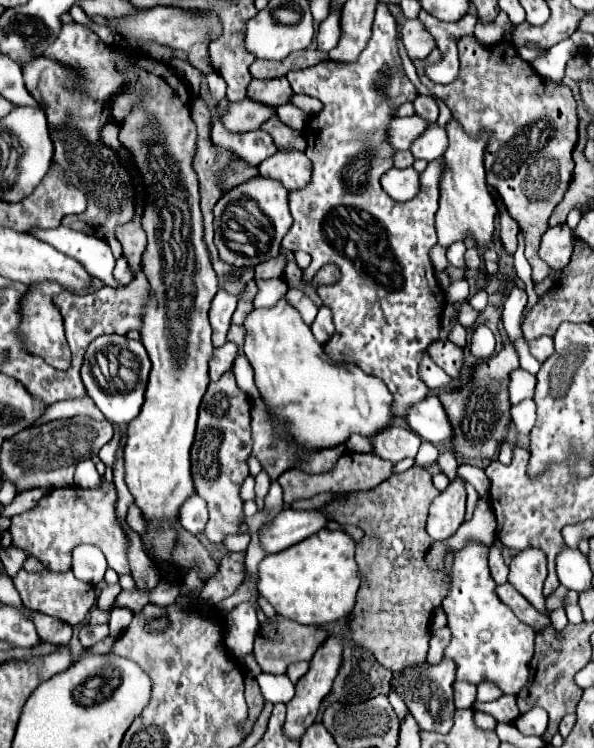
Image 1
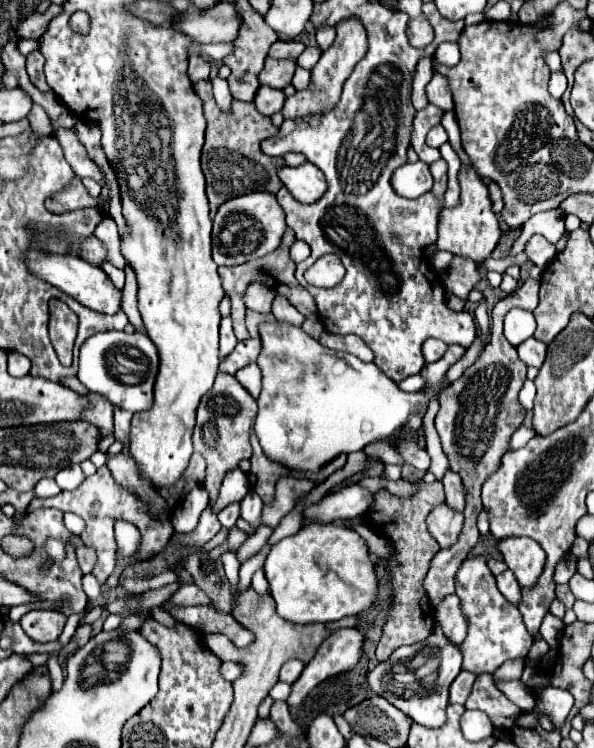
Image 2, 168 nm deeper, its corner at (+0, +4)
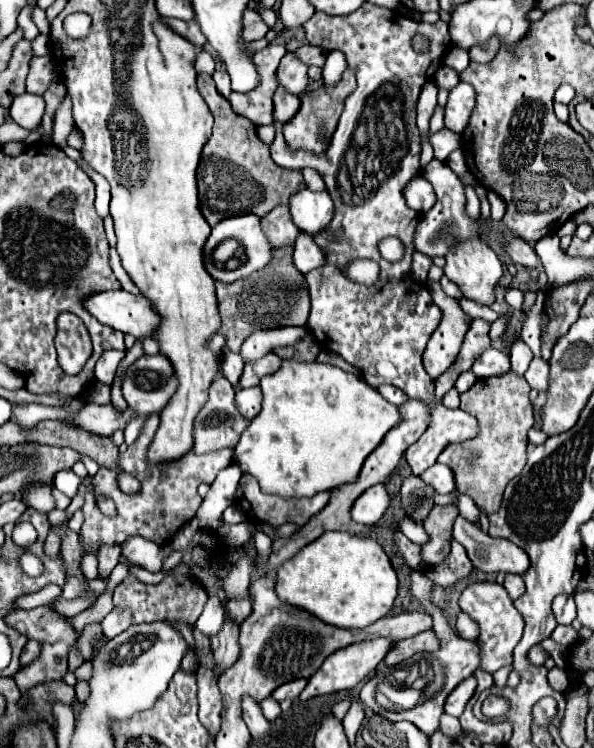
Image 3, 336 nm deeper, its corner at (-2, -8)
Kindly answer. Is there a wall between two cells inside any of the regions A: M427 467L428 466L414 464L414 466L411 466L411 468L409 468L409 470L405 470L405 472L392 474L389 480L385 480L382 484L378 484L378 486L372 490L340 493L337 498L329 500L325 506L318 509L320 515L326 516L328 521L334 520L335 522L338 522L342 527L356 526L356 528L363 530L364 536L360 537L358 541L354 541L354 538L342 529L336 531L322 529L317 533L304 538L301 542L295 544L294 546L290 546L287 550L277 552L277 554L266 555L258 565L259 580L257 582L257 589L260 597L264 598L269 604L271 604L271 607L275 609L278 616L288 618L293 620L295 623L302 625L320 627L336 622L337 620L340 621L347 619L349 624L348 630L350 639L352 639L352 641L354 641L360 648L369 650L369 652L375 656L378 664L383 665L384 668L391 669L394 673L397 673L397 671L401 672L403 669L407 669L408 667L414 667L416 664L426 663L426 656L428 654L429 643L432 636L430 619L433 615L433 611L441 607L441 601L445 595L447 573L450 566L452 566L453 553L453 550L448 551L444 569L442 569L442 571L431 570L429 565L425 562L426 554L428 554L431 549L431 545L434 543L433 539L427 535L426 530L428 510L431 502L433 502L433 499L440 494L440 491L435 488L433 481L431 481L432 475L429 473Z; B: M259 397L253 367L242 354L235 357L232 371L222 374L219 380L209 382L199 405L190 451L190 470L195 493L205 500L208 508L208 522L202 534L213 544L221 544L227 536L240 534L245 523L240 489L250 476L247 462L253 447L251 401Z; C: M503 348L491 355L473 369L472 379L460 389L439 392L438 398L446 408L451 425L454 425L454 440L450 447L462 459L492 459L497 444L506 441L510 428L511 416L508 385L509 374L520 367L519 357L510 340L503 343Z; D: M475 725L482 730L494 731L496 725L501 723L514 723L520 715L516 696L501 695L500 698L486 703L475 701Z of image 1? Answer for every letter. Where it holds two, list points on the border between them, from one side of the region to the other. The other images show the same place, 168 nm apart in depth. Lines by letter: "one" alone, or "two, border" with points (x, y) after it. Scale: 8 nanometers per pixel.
A: two, border (356, 541), (353, 559), (357, 566), (359, 585), (348, 618)
B: two, border (232, 370), (235, 382), (249, 396), (250, 401)
C: one
D: two, border (475, 711), (480, 710), (489, 713), (498, 722)

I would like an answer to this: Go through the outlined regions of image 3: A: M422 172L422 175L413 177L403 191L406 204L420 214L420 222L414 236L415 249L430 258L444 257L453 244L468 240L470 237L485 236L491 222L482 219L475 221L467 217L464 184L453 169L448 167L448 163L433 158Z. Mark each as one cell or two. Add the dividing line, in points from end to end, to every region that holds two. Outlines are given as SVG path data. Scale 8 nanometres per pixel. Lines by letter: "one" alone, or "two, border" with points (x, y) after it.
A: two, border (422, 174), (432, 185), (435, 200), (432, 206), (420, 215)

